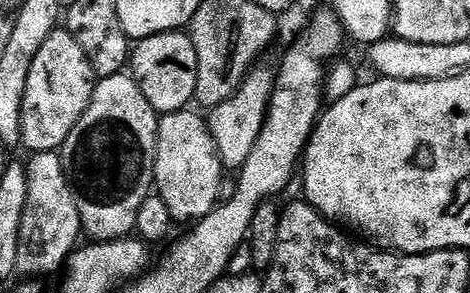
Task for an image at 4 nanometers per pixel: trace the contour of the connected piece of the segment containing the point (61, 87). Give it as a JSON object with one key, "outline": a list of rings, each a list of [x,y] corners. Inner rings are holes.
{"outline":[[[66,28],[55,29],[53,35],[45,39],[41,51],[37,51],[37,59],[33,59],[33,68],[29,70],[21,111],[22,148],[27,148],[28,154],[62,150],[65,139],[69,139],[69,131],[73,131],[81,115],[85,115],[96,84],[95,72],[91,70],[89,59],[85,59],[85,51],[81,51],[77,39],[73,39]]]}

